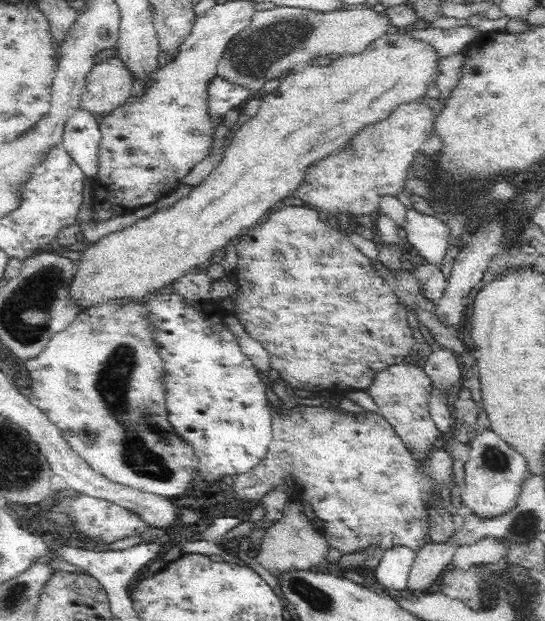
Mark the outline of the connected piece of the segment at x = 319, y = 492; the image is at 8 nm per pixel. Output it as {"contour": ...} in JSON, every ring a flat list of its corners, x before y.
{"contour":[[333,404,331,408,301,407,293,408,291,414,286,414,282,408,280,414,273,414,274,440,271,442,266,457,248,474,234,479,234,486,227,491,226,496,232,496,232,502,261,499,275,484,281,486,285,474,295,474,299,482,299,490,303,490,305,498,311,504,311,510,319,522,318,531,327,546,338,552,357,552,361,547,377,543,382,550,389,550,395,545,407,545,415,552,419,546,427,542,424,535,426,530,426,514,424,511,424,494,431,484,436,484,441,490,443,482,455,491,451,467,451,456,445,450,433,450,429,458,428,472,423,475,417,470,416,462,411,460,409,453,403,448,391,425,379,414,367,412,367,416,340,412]]}

